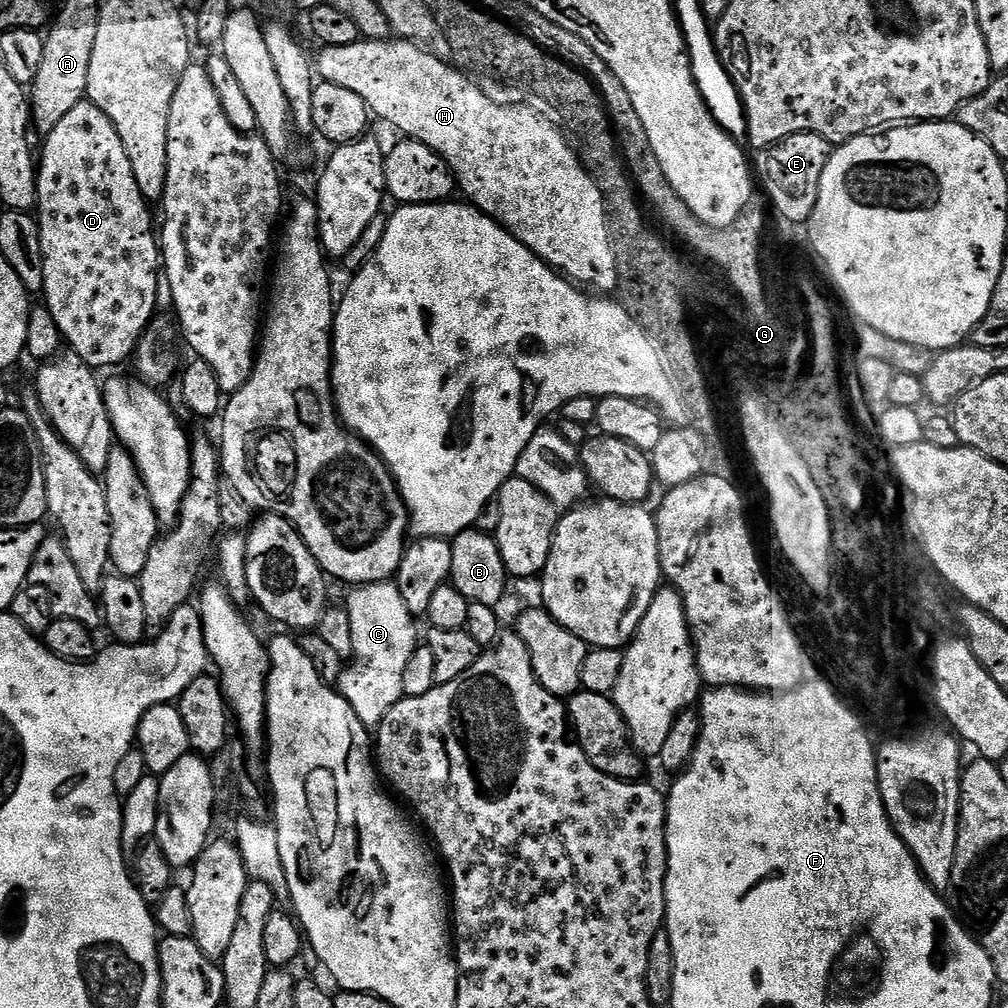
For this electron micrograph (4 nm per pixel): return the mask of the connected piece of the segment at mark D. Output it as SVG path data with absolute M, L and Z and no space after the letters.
M86 98L86 99L84 99L84 101L82 101L82 102L81 102L81 104L79 104L79 105L78 105L78 106L74 106L74 110L70 110L70 114L66 114L66 118L62 118L62 122L58 122L58 126L54 126L54 130L50 130L50 131L49 131L49 132L48 132L48 133L46 133L46 135L45 135L45 136L44 136L44 137L43 137L43 140L44 140L44 149L42 149L42 150L41 150L41 152L40 152L40 149L39 149L39 152L38 152L38 171L37 171L37 174L36 174L36 189L37 189L37 190L38 190L38 198L37 198L37 199L36 199L36 208L37 208L37 209L38 209L38 223L39 223L39 225L40 225L40 237L41 237L41 238L42 238L42 258L43 258L43 259L44 259L44 291L43 291L43 293L42 293L42 299L44 299L44 300L43 300L43 303L44 303L44 304L45 304L45 305L46 305L46 306L47 306L47 308L48 308L48 309L49 309L49 310L50 310L50 314L54 314L54 322L58 322L58 330L59 330L59 331L60 331L60 333L61 333L61 334L62 334L62 338L63 338L63 339L64 339L64 344L65 344L65 345L67 345L67 347L68 347L68 348L69 348L69 349L70 349L70 351L72 351L72 352L73 352L73 353L74 353L74 354L75 354L75 355L76 355L76 356L77 356L77 357L78 357L78 358L82 358L82 362L86 362L86 363L87 363L87 364L88 364L88 367L89 367L89 368L91 368L91 369L93 369L93 370L101 370L101 369L100 369L100 368L112 368L112 367L114 367L114 366L115 366L115 364L120 364L120 363L122 363L122 362L123 362L123 360L124 360L124 359L126 359L126 358L127 358L127 356L128 356L128 359L129 359L129 357L131 357L131 356L132 356L132 355L133 355L133 353L135 353L135 351L136 351L136 346L137 346L137 344L139 344L139 343L140 343L140 339L141 339L141 338L142 338L142 337L144 337L144 332L145 332L145 330L146 330L146 329L147 329L147 328L148 328L148 324L149 324L149 323L150 323L150 321L151 321L151 320L152 320L152 319L154 319L154 317L155 317L155 316L156 316L156 315L157 315L157 312L158 312L158 305L157 305L157 302L156 302L156 291L157 291L157 290L158 290L158 282L159 282L159 281L160 281L160 279L161 279L161 278L162 278L162 253L161 253L161 251L160 251L160 245L159 245L159 243L158 243L158 236L157 236L157 233L156 233L156 232L155 232L155 231L154 231L154 224L153 224L153 228L152 228L152 212L151 212L151 210L150 210L150 209L148 209L148 208L151 208L151 207L150 207L150 204L149 204L149 201L147 201L147 200L145 200L145 199L144 199L144 195L143 195L143 194L142 194L142 190L138 190L138 182L134 182L134 170L130 170L130 158L126 158L126 146L122 146L122 138L118 138L118 130L114 130L114 122L110 122L110 118L106 118L106 114L102 114L102 110L98 110L98 106L94 106L94 105L93 105L93 104L92 104L92 101L91 101L91 100L89 100L89 99L87 99L87 98Z

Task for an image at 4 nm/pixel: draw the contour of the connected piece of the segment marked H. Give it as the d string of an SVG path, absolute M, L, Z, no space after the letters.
M361 38L350 46L324 46L319 50L320 57L314 60L315 75L323 82L334 82L334 86L354 90L354 94L366 102L375 119L377 116L390 127L397 128L401 137L430 146L430 150L446 162L456 179L457 189L461 193L464 191L463 199L471 207L498 221L522 242L522 246L538 254L538 258L577 285L596 294L616 292L616 259L612 253L604 196L598 190L596 179L584 169L577 149L559 127L556 129L532 108L523 108L520 104L495 104L475 84L477 81L471 75L447 60L439 60L427 48L411 40Z

